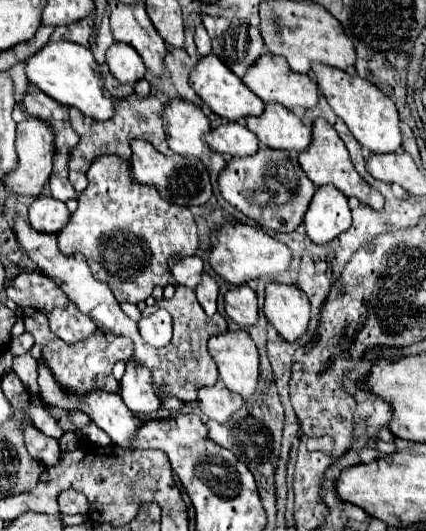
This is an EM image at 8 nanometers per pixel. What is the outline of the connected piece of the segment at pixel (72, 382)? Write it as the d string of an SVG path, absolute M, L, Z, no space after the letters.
M35 313L31 317L25 317L25 331L35 337L35 345L29 351L37 361L43 359L45 367L53 373L59 387L67 393L73 393L77 397L87 395L91 391L107 391L107 393L119 393L119 381L113 377L111 369L117 361L127 363L133 357L133 345L127 341L127 337L115 337L107 331L97 329L95 335L91 335L87 341L79 341L75 345L67 345L61 341L55 333L49 329L49 321L45 315Z

